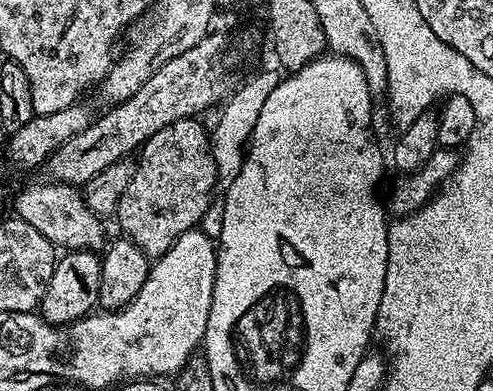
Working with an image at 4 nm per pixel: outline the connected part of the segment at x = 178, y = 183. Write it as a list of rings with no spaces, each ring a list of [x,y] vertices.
[[[198,118],[173,121],[173,125],[165,125],[165,129],[157,129],[153,137],[143,142],[137,155],[137,169],[133,179],[129,181],[125,191],[121,193],[117,218],[124,236],[132,239],[139,246],[148,260],[154,261],[165,254],[177,241],[177,237],[186,231],[194,231],[200,226],[203,214],[211,203],[211,190],[217,187],[215,161],[211,152],[211,137],[208,128],[199,124]]]

